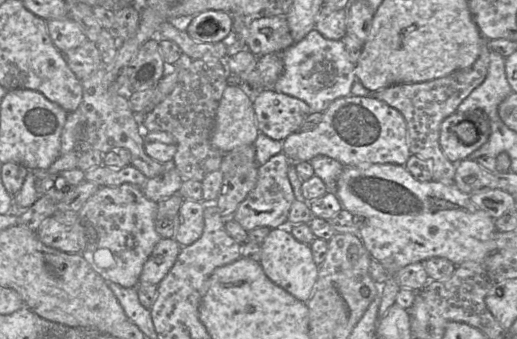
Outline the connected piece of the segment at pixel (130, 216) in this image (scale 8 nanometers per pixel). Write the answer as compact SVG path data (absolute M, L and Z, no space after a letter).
M131 183L100 187L78 212L88 236L88 243L81 255L105 281L114 282L125 288L137 288L143 266L161 239L155 229L157 211L158 203L149 200L141 188Z

